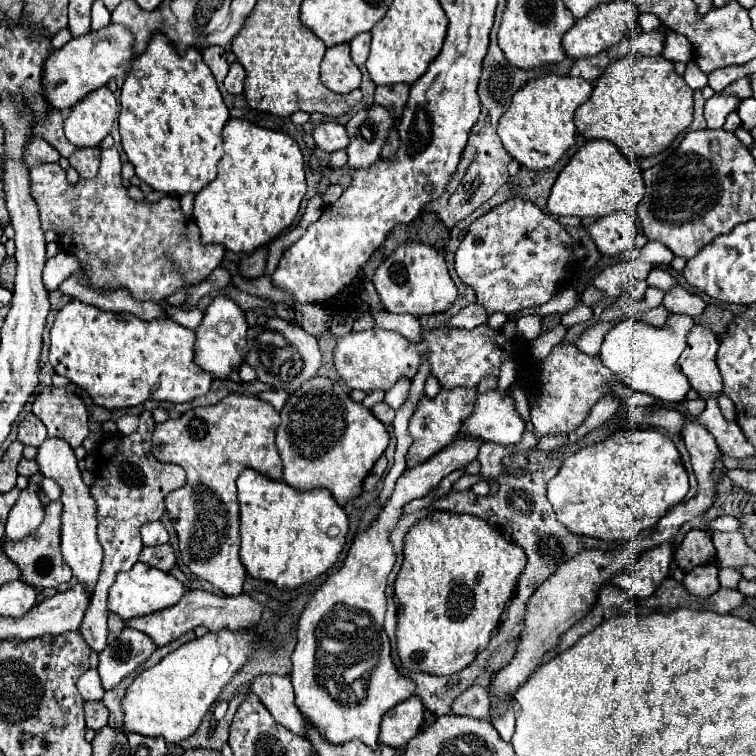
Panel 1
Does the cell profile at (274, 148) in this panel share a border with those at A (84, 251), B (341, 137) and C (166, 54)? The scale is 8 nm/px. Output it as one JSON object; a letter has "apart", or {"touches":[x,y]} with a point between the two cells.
{"A":{"touches":[200,236]},"B":"apart","C":{"touches":[218,160]}}

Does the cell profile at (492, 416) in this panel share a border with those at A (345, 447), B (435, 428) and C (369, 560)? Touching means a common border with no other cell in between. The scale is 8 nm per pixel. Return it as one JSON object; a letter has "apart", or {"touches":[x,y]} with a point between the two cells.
{"A":"apart","B":{"touches":[466,419]},"C":{"touches":[470,438]}}

